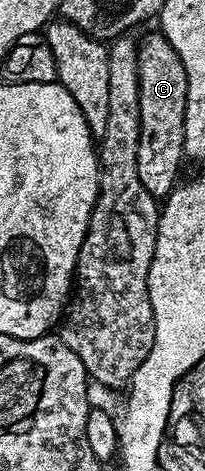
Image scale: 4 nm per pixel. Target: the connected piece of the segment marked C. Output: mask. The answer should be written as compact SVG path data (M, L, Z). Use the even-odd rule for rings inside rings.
M159 33L148 35L139 40L136 52L138 53L138 105L140 106L140 140L138 141L138 177L150 193L158 201L163 201L176 190L180 175L180 162L185 162L184 114L186 113L186 69L182 69L182 61L178 53L174 53L174 45L166 41L166 37Z

